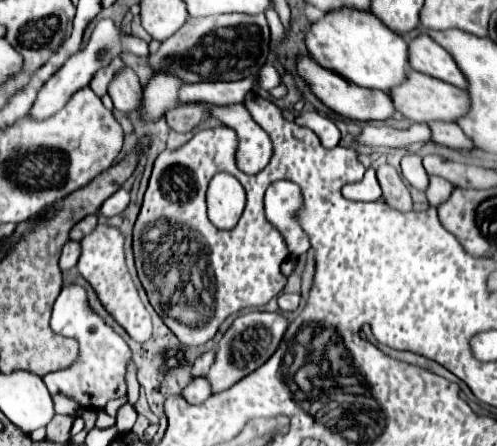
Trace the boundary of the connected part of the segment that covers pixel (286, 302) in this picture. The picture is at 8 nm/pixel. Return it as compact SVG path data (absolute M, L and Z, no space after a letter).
M281 294L279 296L279 307L283 311L295 311L297 305L300 304L301 296L299 294Z

